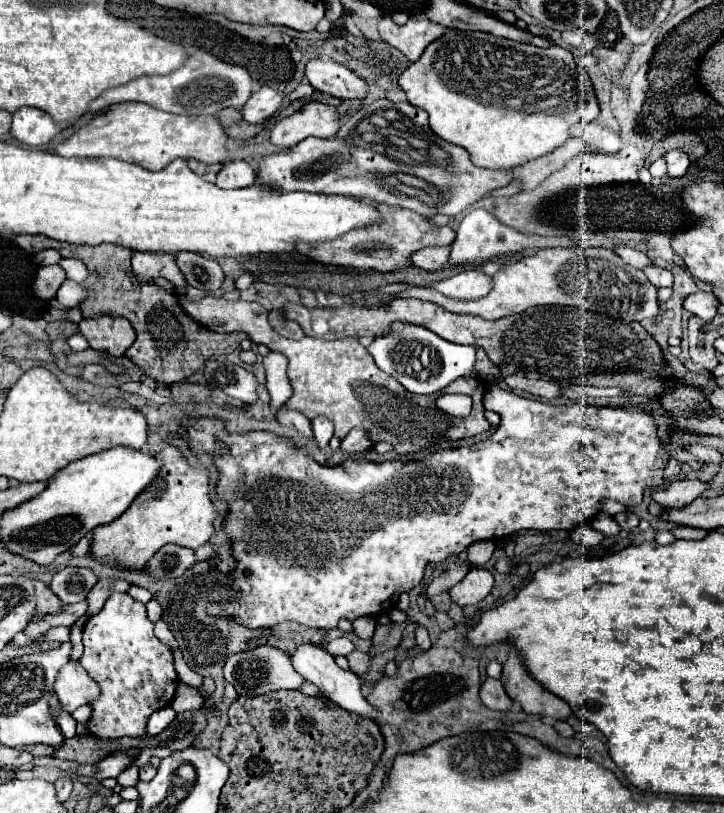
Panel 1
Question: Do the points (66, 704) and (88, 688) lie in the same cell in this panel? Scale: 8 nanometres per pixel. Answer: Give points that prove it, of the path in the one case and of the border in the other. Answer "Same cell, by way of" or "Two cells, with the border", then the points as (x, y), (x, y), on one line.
Same cell, by way of (73, 696)

